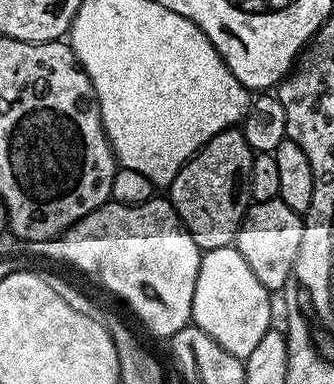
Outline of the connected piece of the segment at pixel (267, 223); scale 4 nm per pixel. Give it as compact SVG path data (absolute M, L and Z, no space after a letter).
M280 198L252 203L236 234L235 247L250 265L250 273L262 281L269 292L276 293L288 286L292 277L294 261L298 257L298 245L302 245L304 220L294 209L290 209Z

